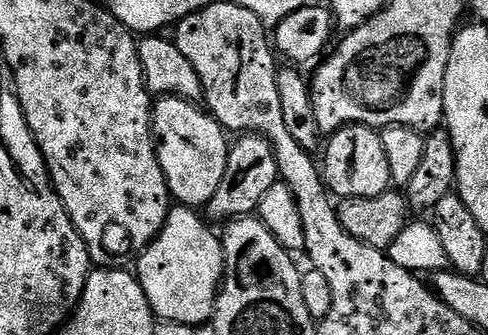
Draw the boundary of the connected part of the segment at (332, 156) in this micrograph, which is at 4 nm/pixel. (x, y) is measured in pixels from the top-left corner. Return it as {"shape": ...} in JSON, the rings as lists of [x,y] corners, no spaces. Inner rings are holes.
{"shape":[[[345,126],[336,131],[324,147],[323,177],[338,199],[370,198],[390,189],[389,165],[380,133],[371,126]],[[337,193],[337,194],[336,194]]]}

